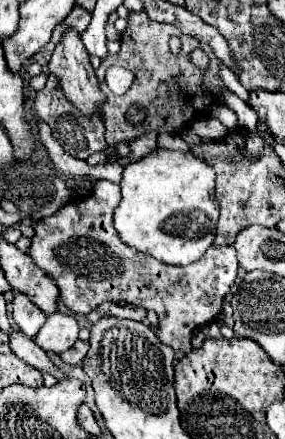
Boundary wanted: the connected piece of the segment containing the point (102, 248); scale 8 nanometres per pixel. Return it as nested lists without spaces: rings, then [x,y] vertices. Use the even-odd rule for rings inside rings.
[[[96,181],[90,195],[70,201],[58,213],[36,221],[34,225],[36,237],[32,239],[28,255],[46,275],[50,275],[58,283],[60,293],[62,293],[62,303],[72,313],[86,315],[98,305],[102,305],[104,301],[128,303],[128,305],[142,307],[142,309],[154,309],[160,317],[156,333],[158,339],[164,345],[172,347],[176,353],[186,355],[192,349],[192,343],[190,343],[192,331],[212,323],[220,315],[222,299],[230,291],[230,285],[234,283],[236,273],[238,273],[236,247],[234,245],[212,245],[196,263],[190,263],[186,267],[164,265],[150,255],[128,247],[120,239],[112,223],[112,215],[118,203],[120,203],[120,187],[110,181]]]

